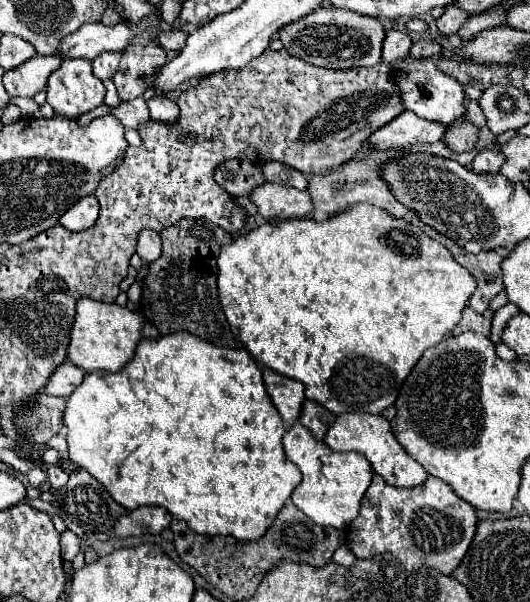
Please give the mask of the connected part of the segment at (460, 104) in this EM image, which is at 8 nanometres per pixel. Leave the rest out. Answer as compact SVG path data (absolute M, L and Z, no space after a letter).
M407 56L407 58L395 60L391 66L393 66L393 72L389 82L397 86L399 98L405 110L413 110L421 118L441 122L441 124L451 124L465 114L465 98L463 98L461 84L455 78L441 72L435 60Z

